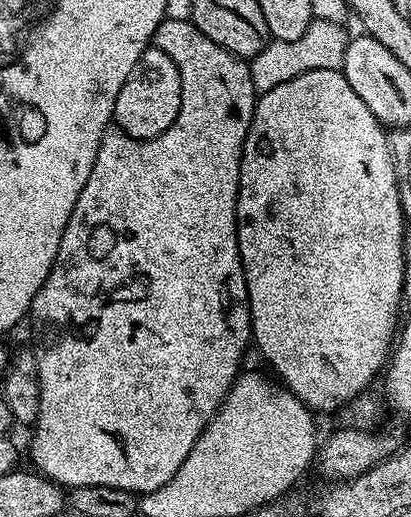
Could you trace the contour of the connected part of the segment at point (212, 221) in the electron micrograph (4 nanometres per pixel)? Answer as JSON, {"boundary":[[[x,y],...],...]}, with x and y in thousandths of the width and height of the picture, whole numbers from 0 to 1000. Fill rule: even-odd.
{"boundary":[[[401,35],[372,66],[372,83],[416,110],[436,137],[443,201],[436,203],[433,224],[414,248],[363,271],[324,269],[287,250],[251,257],[251,273],[241,273],[241,296],[231,296],[221,342],[212,342],[212,358],[202,358],[202,373],[192,373],[192,389],[182,389],[173,427],[163,427],[153,466],[144,466],[144,489],[134,497],[129,518],[119,522],[114,544],[105,544],[95,567],[85,567],[66,611],[68,623],[80,623],[95,721],[95,783],[90,814],[78,828],[80,851],[71,857],[71,888],[97,917],[158,946],[260,938],[270,946],[321,950],[326,959],[341,961],[406,938],[406,930],[416,930],[416,923],[436,915],[436,899],[455,892],[455,876],[474,868],[474,853],[484,853],[494,830],[504,830],[504,822],[547,778],[562,745],[589,716],[589,691],[611,671],[606,569],[577,464],[577,368],[586,290],[606,255],[630,180],[616,168],[603,120],[523,87],[513,72],[494,72],[494,64],[484,64],[484,56],[470,46],[467,35]]]}

